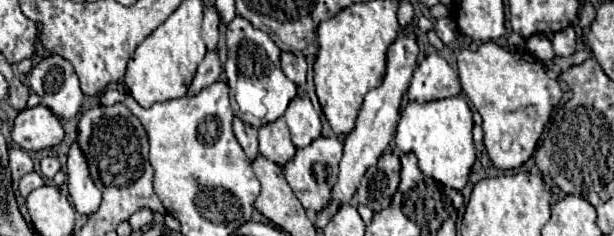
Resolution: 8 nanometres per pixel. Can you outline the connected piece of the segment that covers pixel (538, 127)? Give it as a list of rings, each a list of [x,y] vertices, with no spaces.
[[[495,42],[481,44],[477,52],[461,50],[457,64],[463,92],[483,118],[483,144],[489,158],[501,170],[519,168],[533,154],[551,110],[563,96],[557,80],[549,78],[529,52],[507,52]]]

